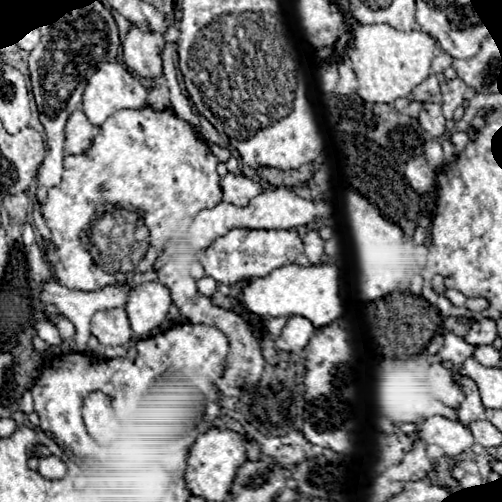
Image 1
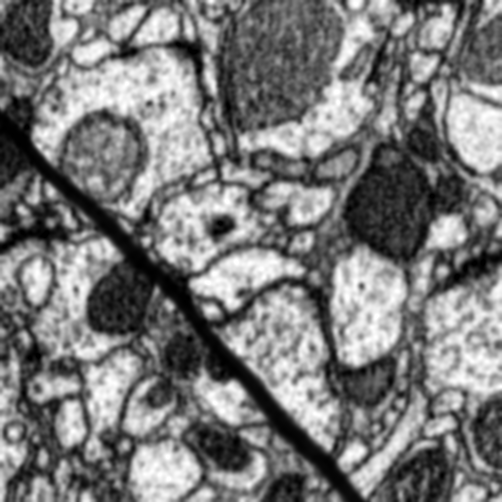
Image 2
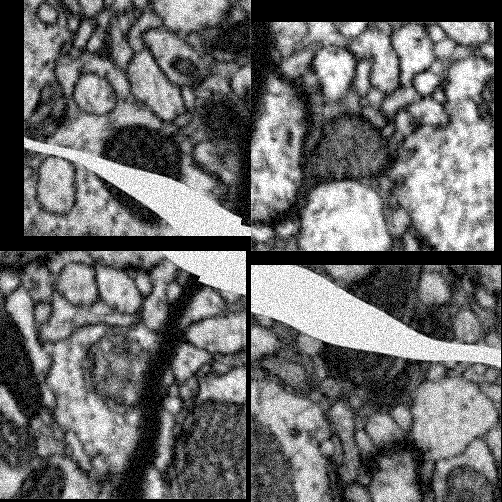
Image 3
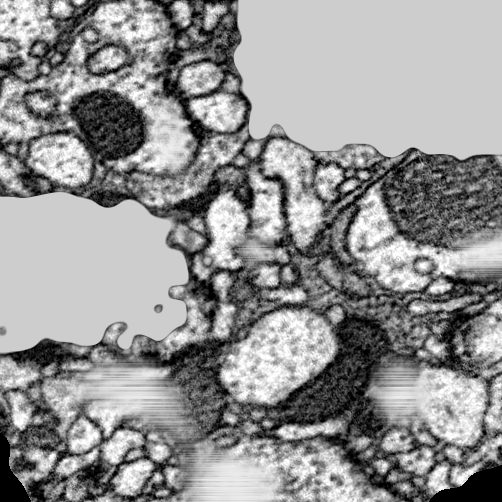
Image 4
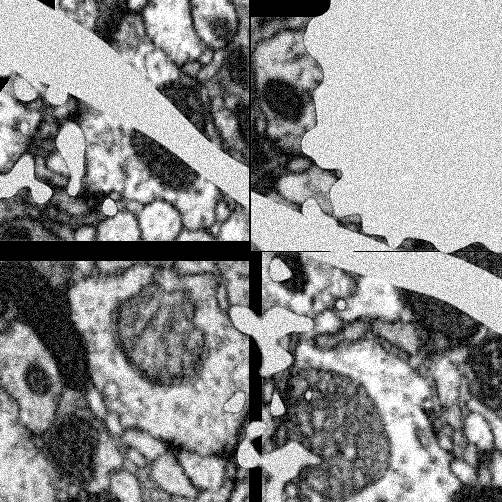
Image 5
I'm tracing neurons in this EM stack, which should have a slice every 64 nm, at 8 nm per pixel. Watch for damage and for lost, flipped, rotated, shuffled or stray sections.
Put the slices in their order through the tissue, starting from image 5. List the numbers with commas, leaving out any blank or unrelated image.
5, 2, 3, 1, 4

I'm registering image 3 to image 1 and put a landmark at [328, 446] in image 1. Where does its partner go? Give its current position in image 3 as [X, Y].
[243, 69]

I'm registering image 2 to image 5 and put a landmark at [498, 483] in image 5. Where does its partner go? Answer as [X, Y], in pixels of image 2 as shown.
[445, 8]

